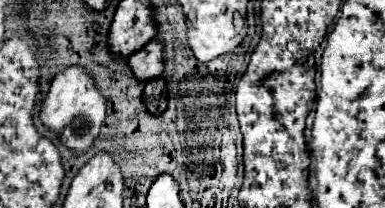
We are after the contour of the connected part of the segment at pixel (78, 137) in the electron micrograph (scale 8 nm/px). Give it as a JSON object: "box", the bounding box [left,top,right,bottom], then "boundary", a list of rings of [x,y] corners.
{"box":[40,65,108,153],"boundary":[[[72,65],[54,75],[50,91],[42,103],[40,119],[44,121],[46,127],[50,127],[60,137],[60,141],[66,147],[70,147],[78,153],[84,153],[100,133],[100,125],[104,121],[106,107],[108,107],[108,103],[106,103],[104,95],[98,91],[94,77],[88,71],[84,71],[84,67]]]}

